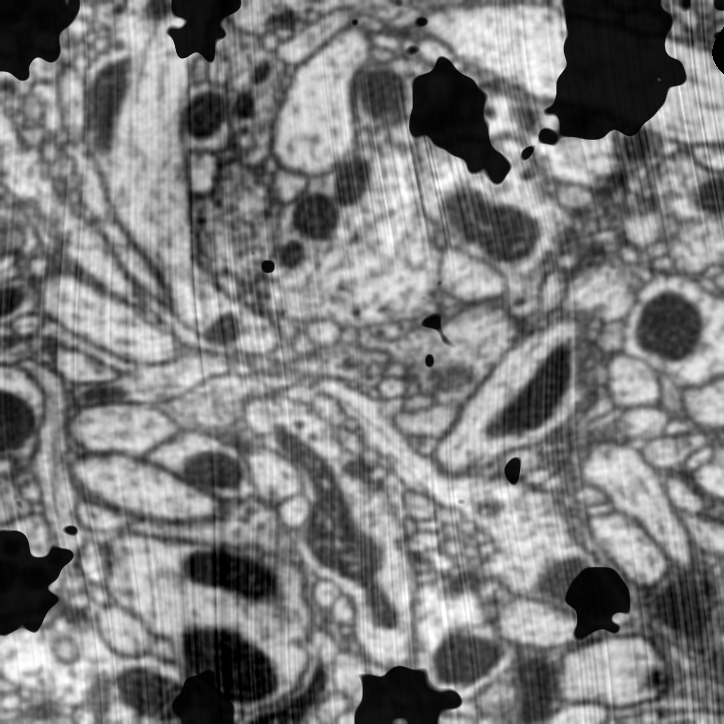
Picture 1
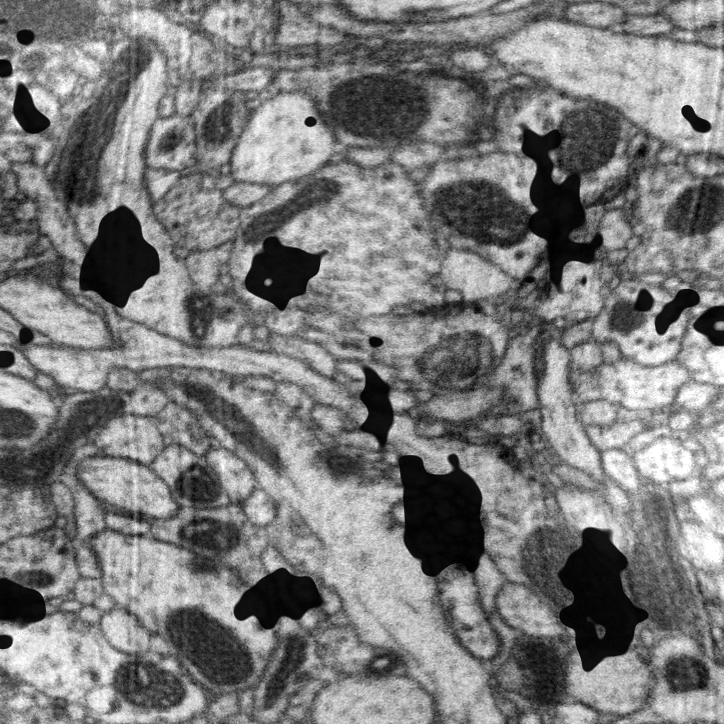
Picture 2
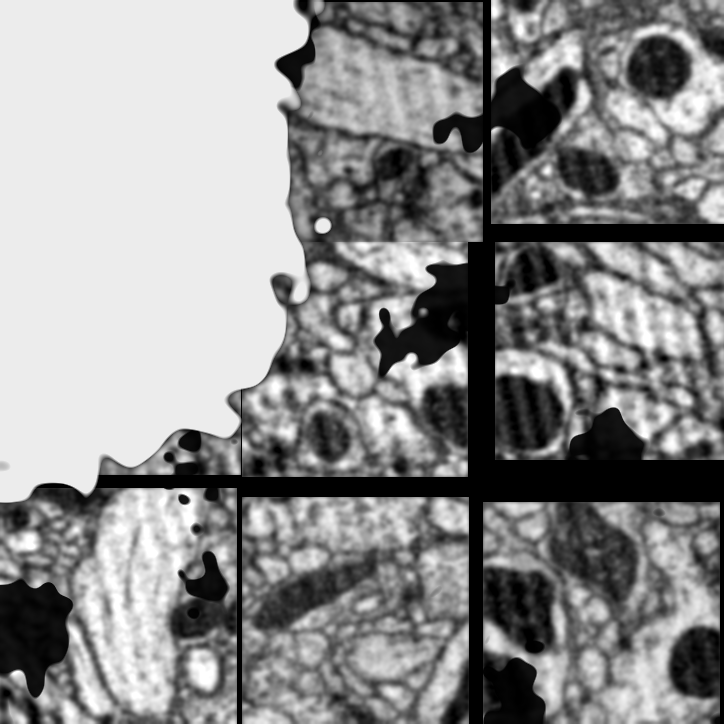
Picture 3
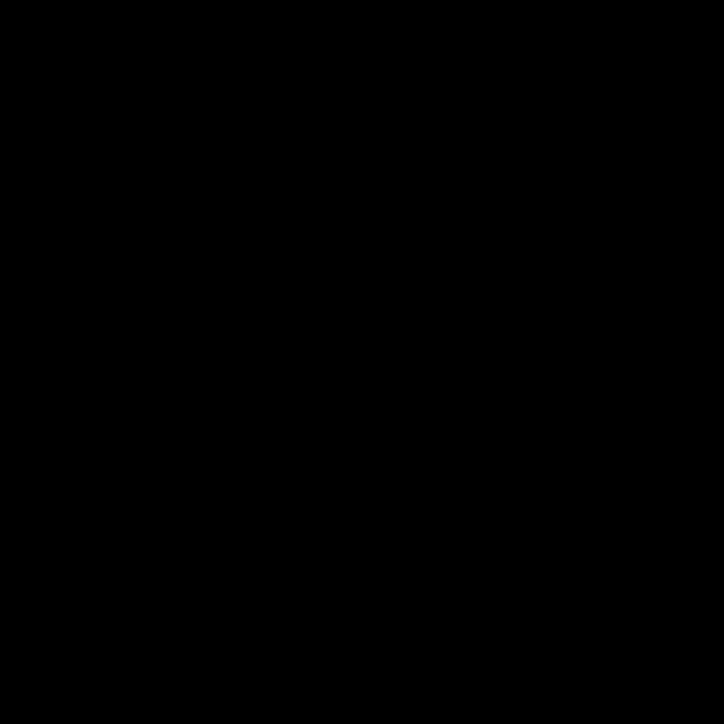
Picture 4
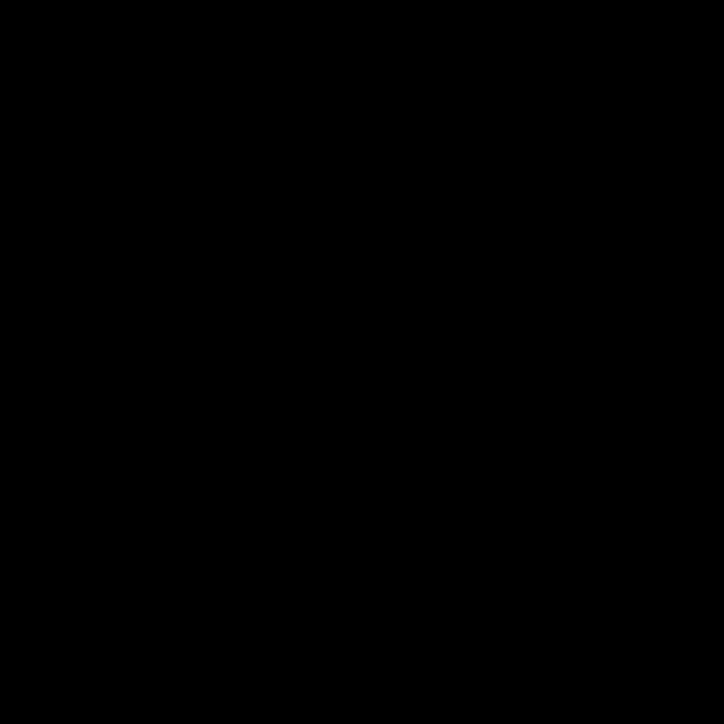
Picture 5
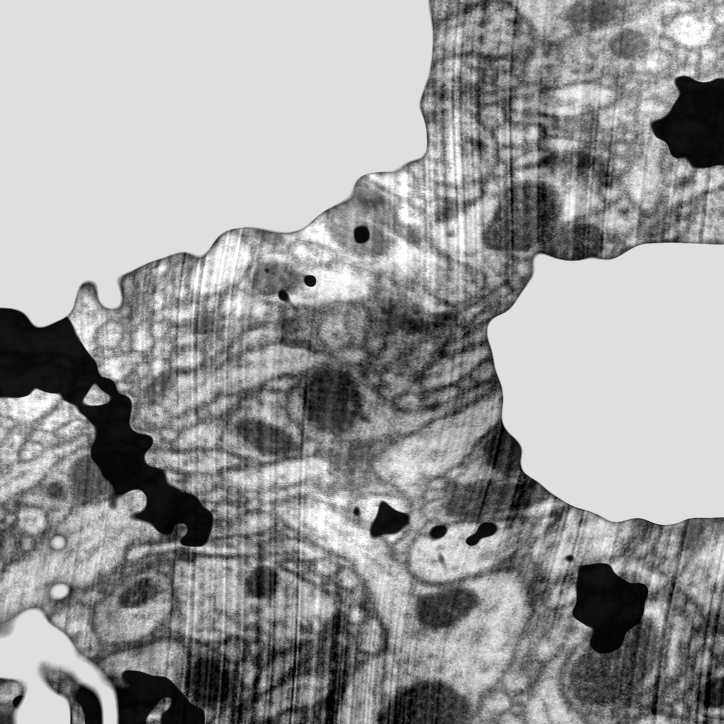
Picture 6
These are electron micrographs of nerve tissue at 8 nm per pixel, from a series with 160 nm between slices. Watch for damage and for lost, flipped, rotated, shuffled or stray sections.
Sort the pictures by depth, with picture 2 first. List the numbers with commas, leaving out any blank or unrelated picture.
2, 1, 3, 6

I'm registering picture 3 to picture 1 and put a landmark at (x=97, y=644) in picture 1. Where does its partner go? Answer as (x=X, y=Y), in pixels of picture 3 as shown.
(x=324, y=393)

